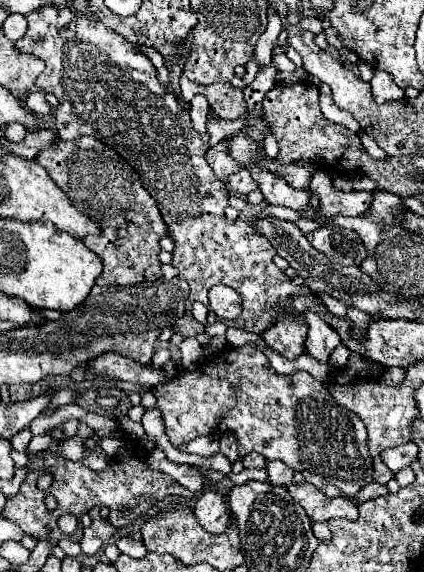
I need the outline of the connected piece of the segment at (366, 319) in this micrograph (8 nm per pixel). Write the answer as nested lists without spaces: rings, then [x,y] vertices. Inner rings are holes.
[[[348,308],[348,318],[352,320],[352,324],[354,324],[354,330],[352,330],[352,336],[354,338],[360,338],[362,334],[364,334],[364,330],[366,330],[366,326],[372,322],[372,320],[380,320],[382,316],[372,316],[372,314],[366,314],[366,312],[360,312],[360,310],[356,310],[356,308]]]

